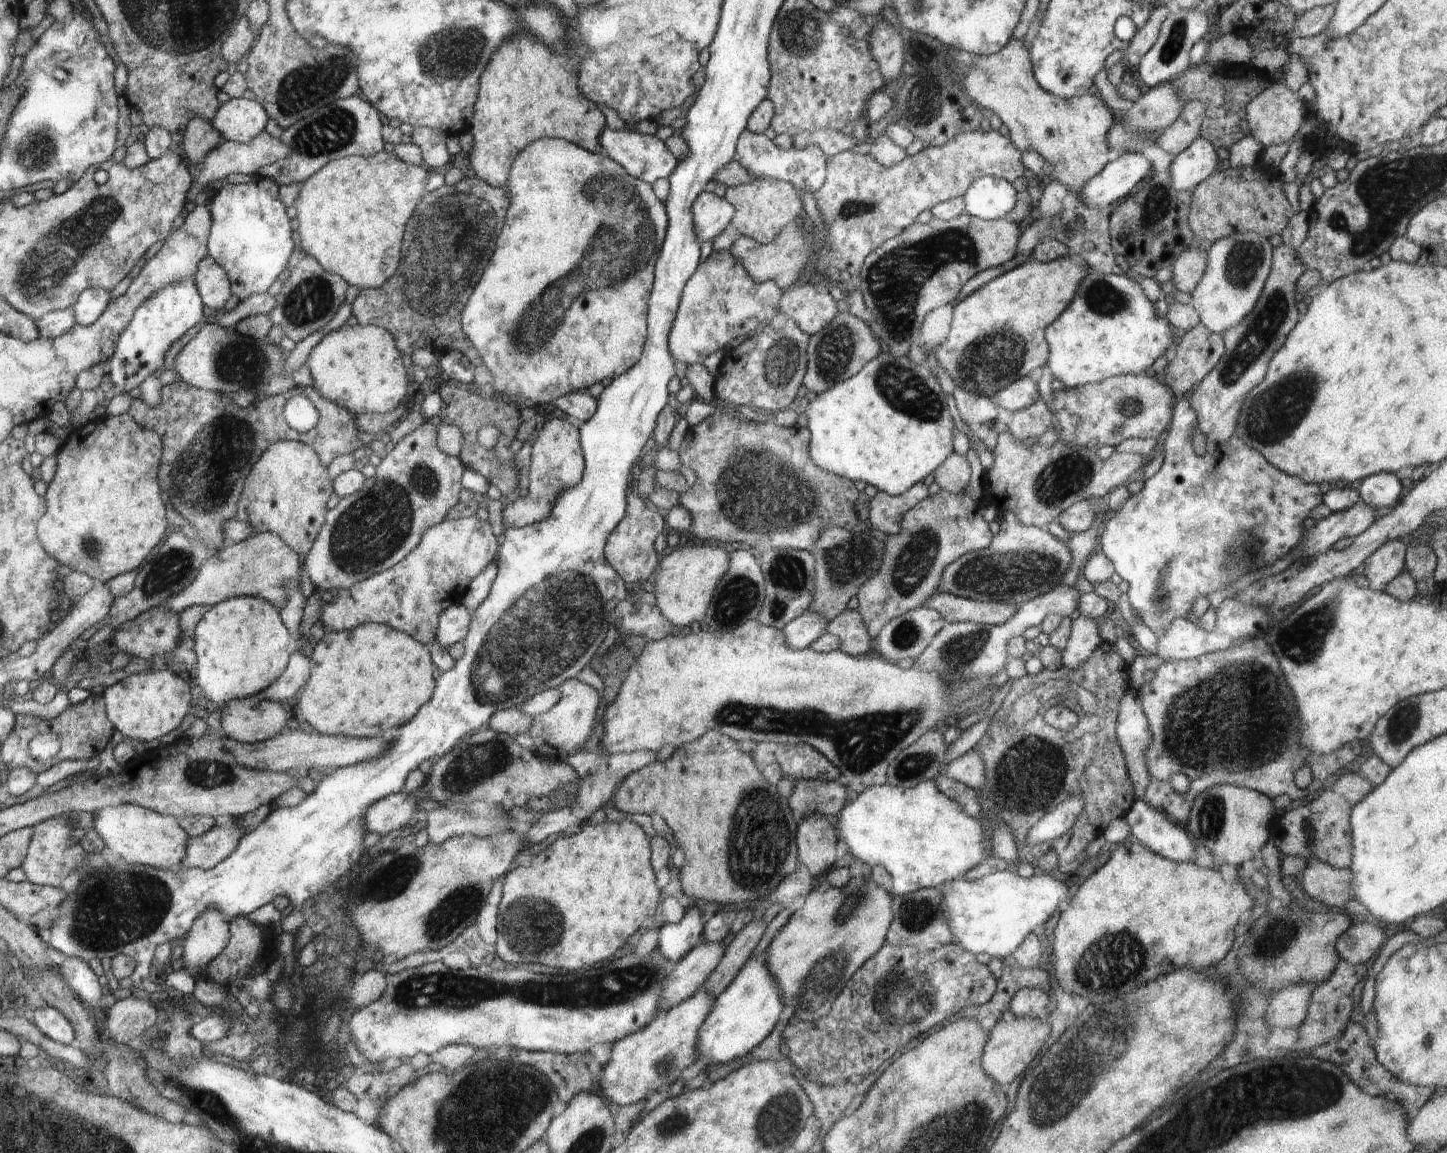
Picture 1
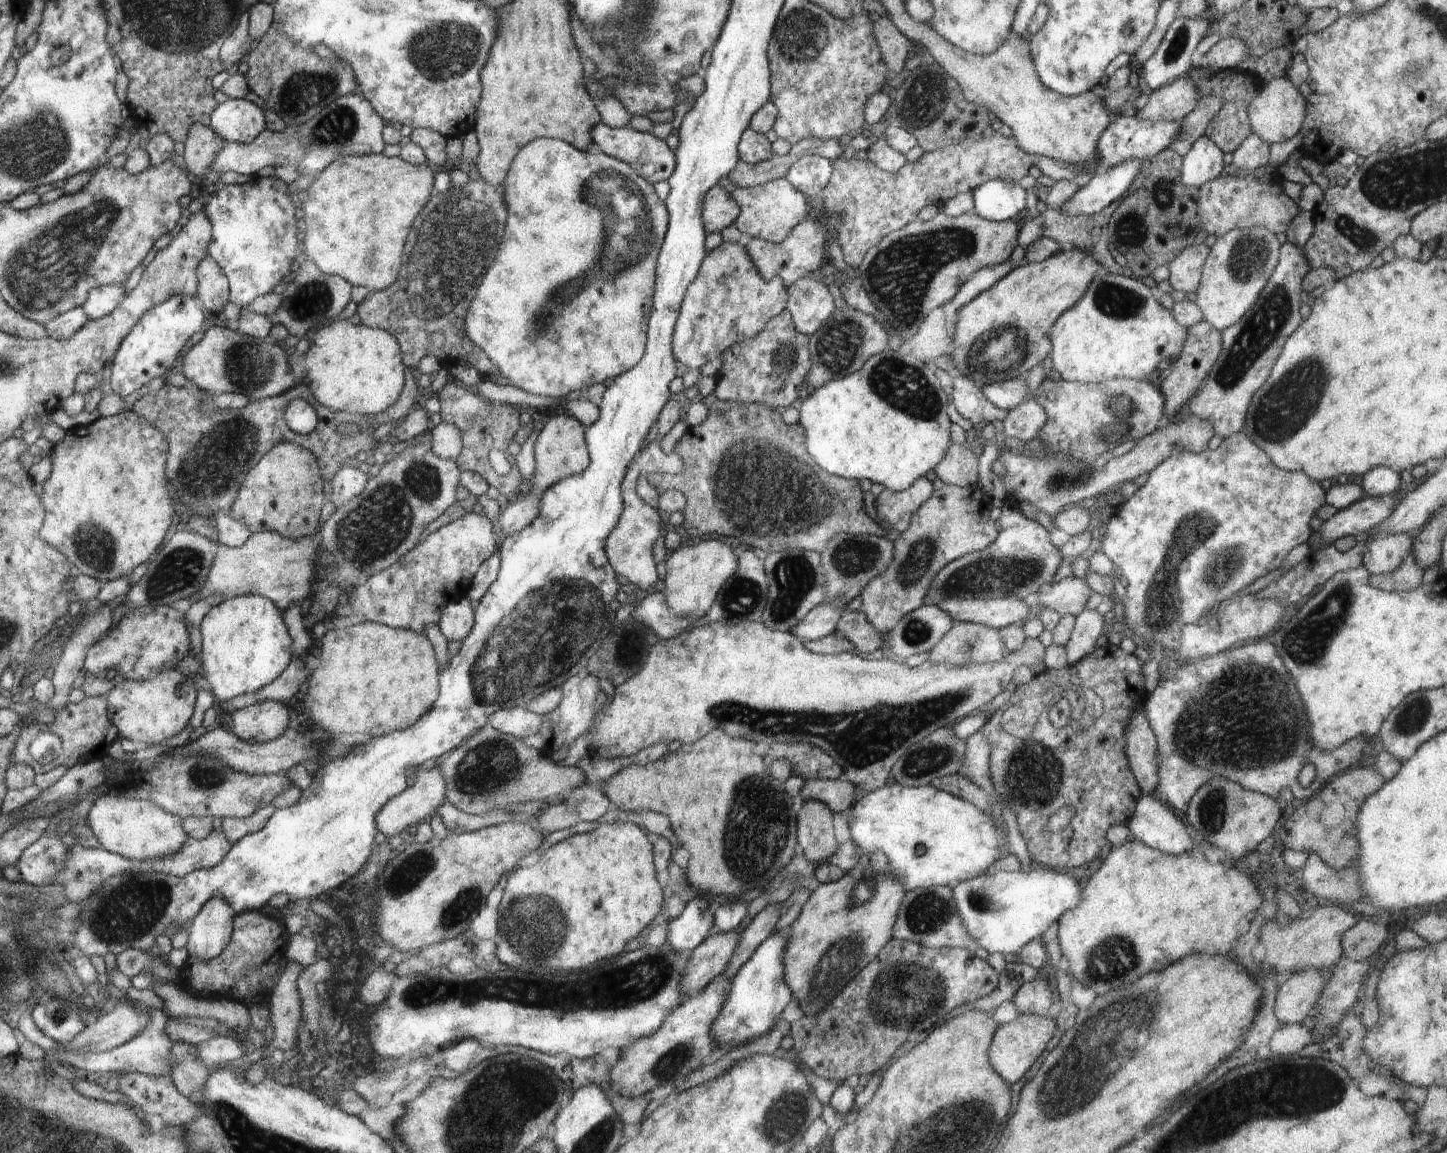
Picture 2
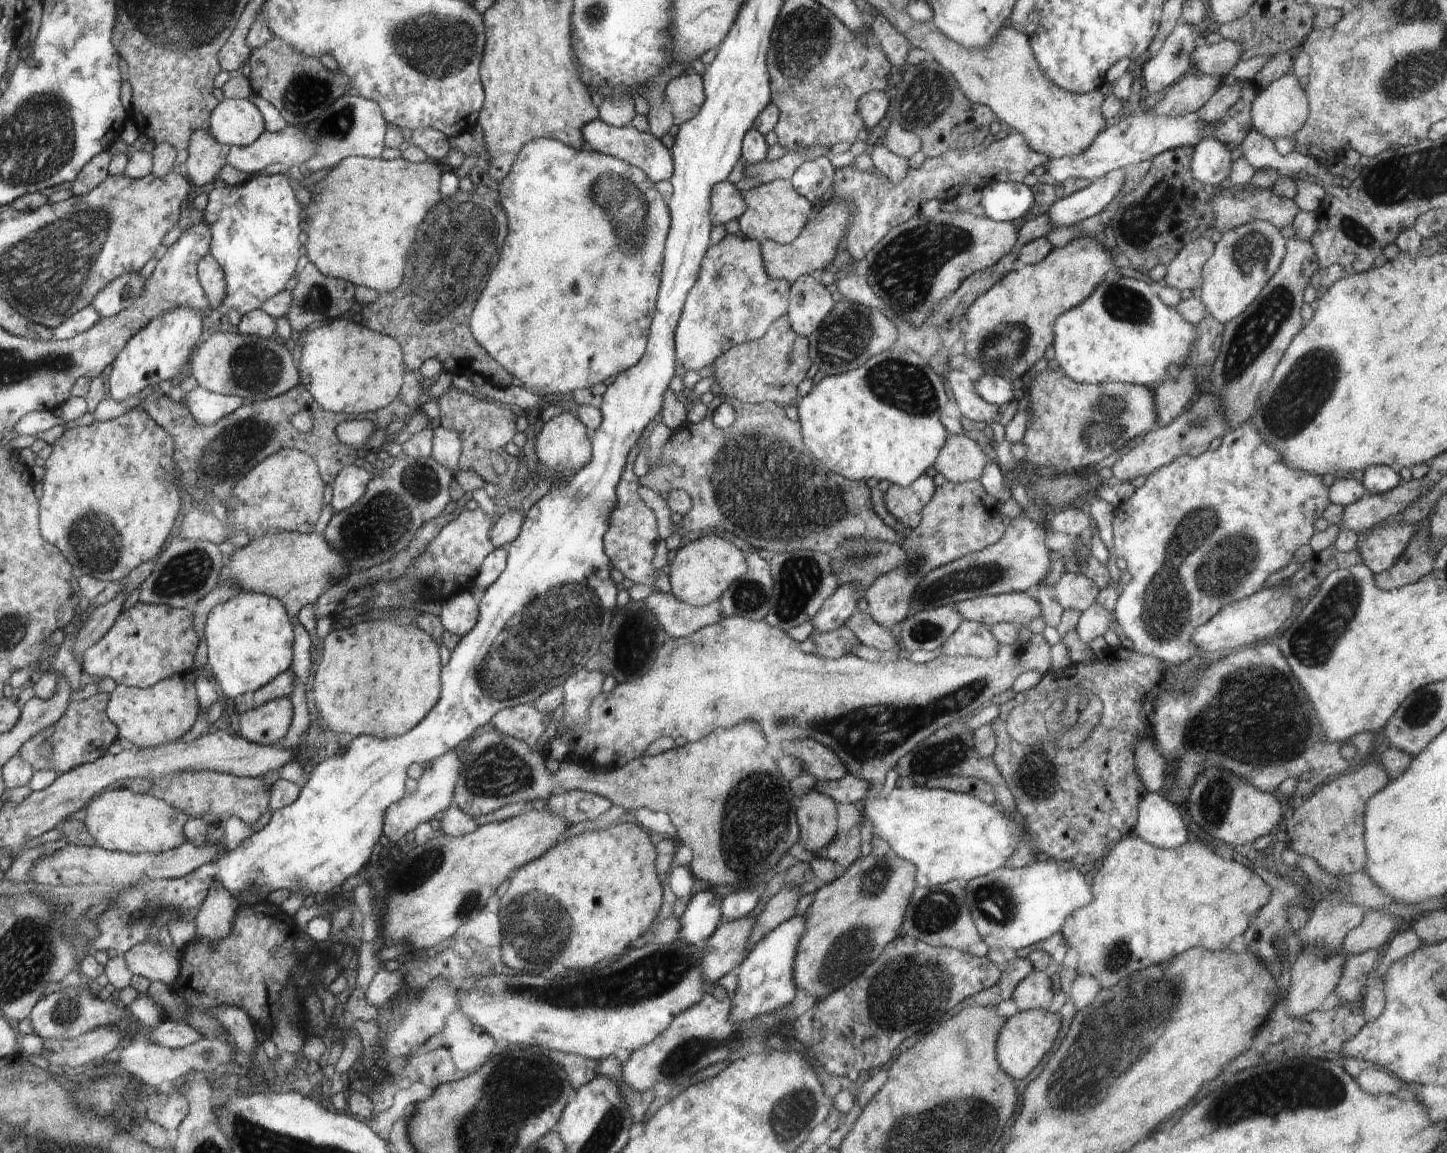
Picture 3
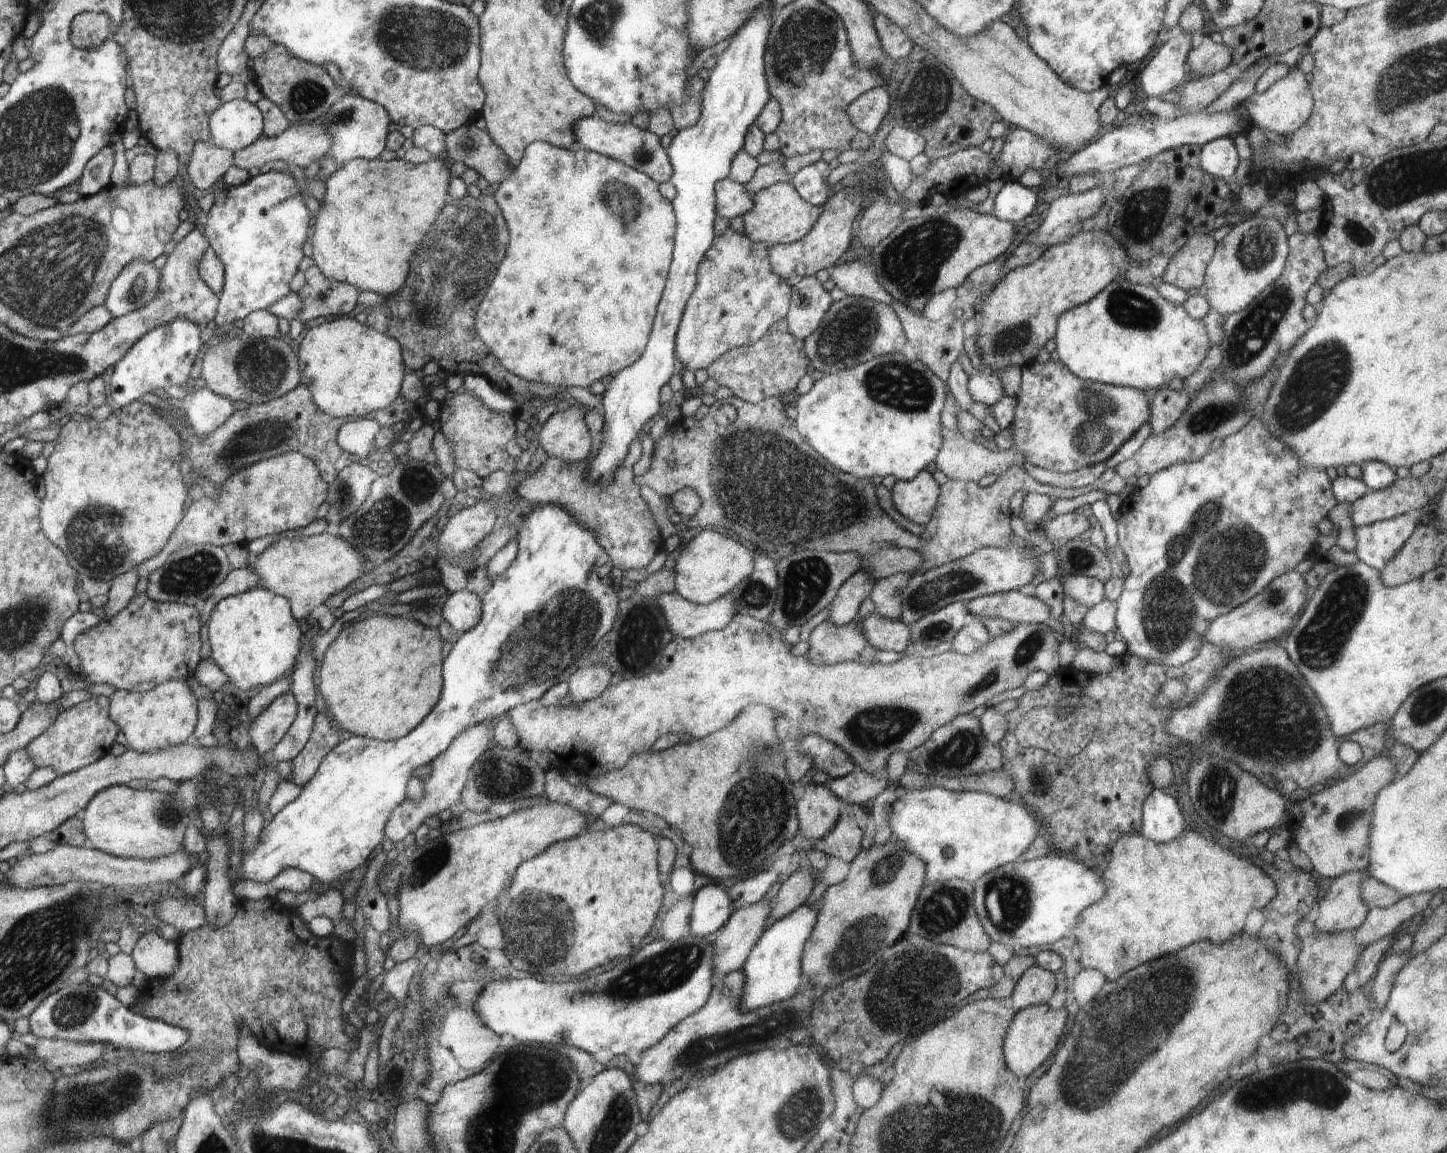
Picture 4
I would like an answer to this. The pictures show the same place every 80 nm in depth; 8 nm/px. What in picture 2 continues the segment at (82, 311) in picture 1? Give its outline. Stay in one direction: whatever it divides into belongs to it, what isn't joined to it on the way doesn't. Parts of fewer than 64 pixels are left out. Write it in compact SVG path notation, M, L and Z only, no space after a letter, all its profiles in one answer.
M104 285L92 289L82 308L89 316L89 320L96 320L106 316L110 311L116 309L129 292L122 285Z

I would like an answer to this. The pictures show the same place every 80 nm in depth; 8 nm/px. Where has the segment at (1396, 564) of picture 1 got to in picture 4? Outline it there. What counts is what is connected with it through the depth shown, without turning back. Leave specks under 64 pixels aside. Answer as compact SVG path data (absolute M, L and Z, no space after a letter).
M1400 515L1354 528L1355 553L1360 561L1381 571L1412 536L1417 524L1413 515Z

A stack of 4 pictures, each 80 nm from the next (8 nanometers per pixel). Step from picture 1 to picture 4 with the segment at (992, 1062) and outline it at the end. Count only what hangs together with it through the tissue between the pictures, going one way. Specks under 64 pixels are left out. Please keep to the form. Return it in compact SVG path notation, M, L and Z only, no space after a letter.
M1046 1003L1020 1009L1012 1019L1003 1040L1006 1066L1017 1076L1029 1076L1054 1053L1066 1026L1067 1010L1055 1009Z

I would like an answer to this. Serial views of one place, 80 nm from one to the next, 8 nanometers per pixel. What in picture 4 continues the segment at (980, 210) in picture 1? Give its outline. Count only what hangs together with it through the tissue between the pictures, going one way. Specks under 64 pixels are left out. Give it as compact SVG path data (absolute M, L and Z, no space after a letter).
M1006 181L994 200L994 215L1003 221L1020 222L1040 204L1040 193L1019 182Z

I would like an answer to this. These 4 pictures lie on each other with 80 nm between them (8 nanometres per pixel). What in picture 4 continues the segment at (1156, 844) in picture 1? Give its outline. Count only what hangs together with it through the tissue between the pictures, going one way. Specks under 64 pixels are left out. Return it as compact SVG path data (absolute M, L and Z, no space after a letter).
M1152 789L1145 798L1142 824L1139 832L1157 843L1167 843L1185 830L1180 806L1172 795L1163 789Z

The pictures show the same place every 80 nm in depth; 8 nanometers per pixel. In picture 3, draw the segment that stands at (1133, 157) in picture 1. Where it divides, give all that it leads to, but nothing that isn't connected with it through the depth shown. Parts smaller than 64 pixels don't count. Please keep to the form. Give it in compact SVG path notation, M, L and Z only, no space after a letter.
M1126 169L1108 173L1074 194L1060 196L1050 207L1051 226L1072 226L1098 214L1122 190Z

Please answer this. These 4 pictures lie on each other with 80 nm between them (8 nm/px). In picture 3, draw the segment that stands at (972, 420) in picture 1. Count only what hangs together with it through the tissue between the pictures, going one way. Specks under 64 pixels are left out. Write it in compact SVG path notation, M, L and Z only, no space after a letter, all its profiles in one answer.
M960 369L948 370L948 384L952 388L962 416L973 421L984 421L988 425L1000 422L1006 426L1017 415L1019 402L1016 398L1002 406L986 402L975 391L975 383Z

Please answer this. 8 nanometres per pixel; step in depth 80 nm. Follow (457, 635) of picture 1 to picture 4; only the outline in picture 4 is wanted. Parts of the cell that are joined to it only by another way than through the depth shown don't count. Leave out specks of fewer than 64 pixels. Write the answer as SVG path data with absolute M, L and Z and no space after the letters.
M467 588L453 592L446 600L443 609L444 622L450 623L458 632L468 632L480 624L484 603L474 591Z

